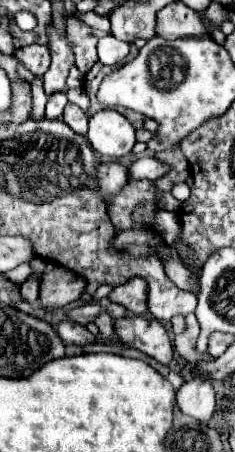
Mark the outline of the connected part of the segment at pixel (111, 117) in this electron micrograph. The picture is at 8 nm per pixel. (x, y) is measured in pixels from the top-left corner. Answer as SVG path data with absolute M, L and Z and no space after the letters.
M100 110L90 118L88 142L104 160L126 156L136 144L136 130L116 110Z

